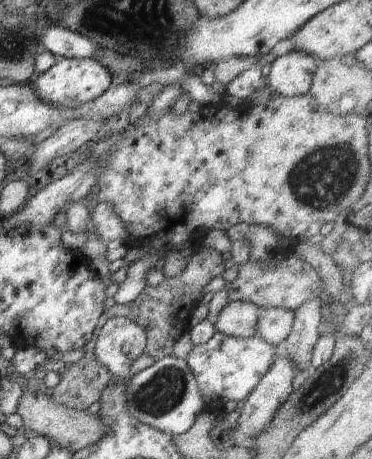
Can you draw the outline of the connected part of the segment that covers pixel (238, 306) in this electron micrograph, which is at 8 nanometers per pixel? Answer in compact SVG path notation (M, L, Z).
M231 302L221 310L214 328L231 337L252 338L258 334L258 310L250 303Z

